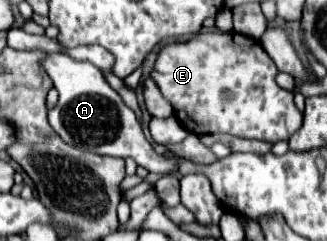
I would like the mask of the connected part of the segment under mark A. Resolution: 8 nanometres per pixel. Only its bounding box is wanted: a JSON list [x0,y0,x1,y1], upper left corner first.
[42,53,180,175]

